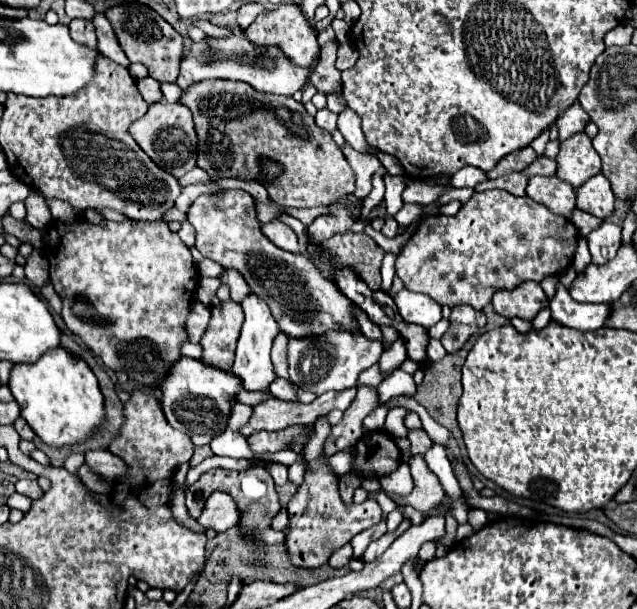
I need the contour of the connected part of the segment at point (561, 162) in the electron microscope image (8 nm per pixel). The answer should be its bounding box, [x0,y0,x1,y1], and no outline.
[555,132,601,188]

